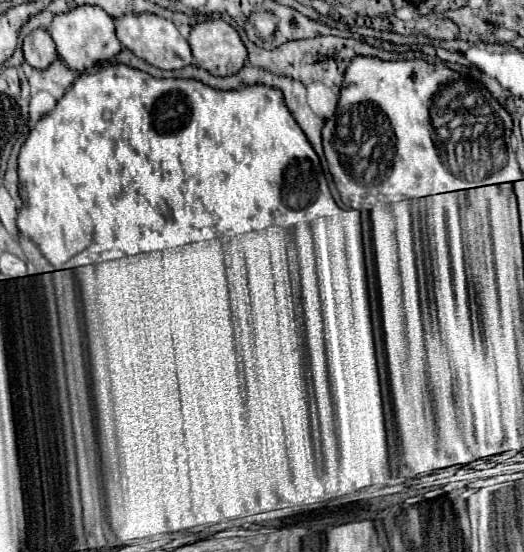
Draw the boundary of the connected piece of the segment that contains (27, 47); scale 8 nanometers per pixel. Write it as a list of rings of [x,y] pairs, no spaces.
[[[39,28],[39,30],[33,30],[29,36],[25,36],[23,56],[25,56],[25,62],[33,68],[39,68],[39,70],[47,68],[57,58],[55,44],[53,44],[49,32]]]

